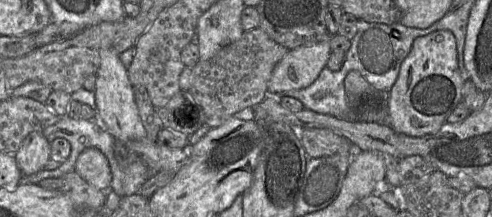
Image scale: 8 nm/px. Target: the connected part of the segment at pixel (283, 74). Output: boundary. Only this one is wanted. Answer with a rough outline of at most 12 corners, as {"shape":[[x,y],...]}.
{"shape":[[330,37],[288,50],[268,93],[310,86],[326,67]]}

